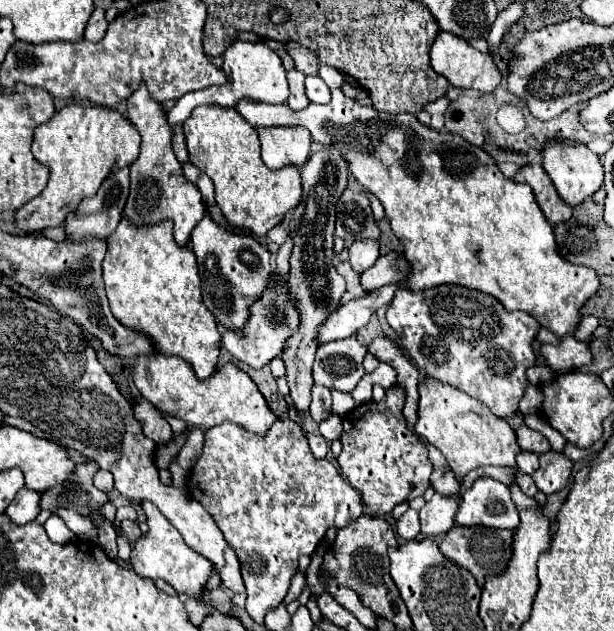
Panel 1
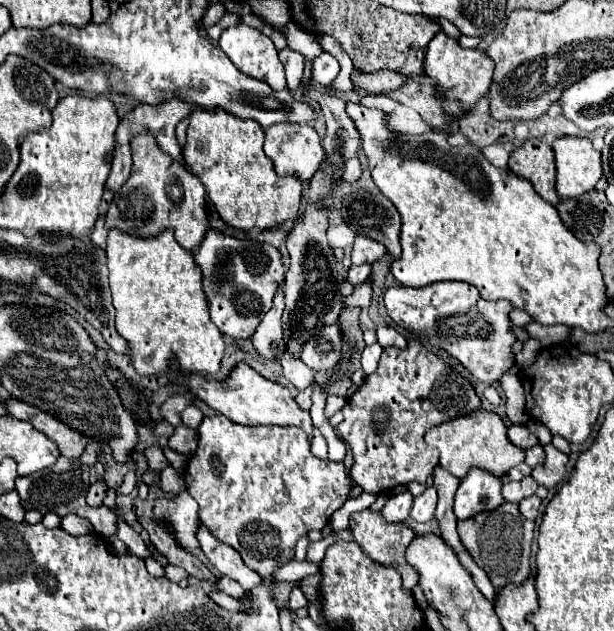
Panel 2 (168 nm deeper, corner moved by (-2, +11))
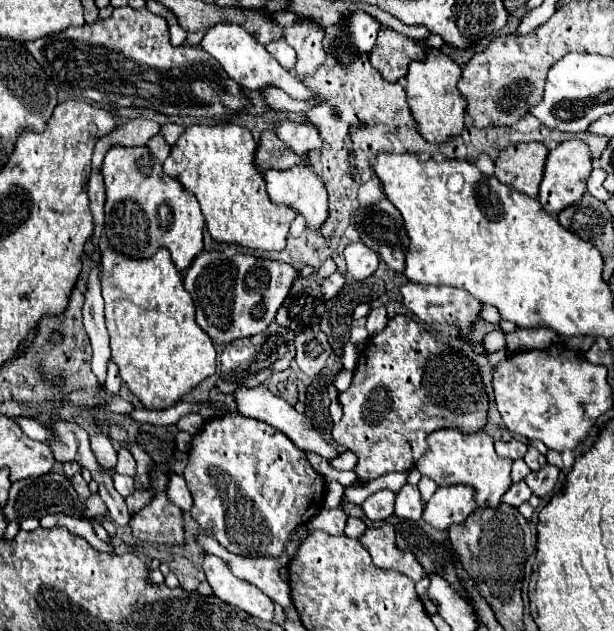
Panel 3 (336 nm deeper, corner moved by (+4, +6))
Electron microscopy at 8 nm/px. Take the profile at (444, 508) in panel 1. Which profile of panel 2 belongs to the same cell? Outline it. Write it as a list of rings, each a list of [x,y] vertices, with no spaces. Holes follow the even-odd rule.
[[[427,487],[419,497],[415,497],[411,517],[415,521],[431,521],[435,517],[435,507],[437,507],[437,489]]]

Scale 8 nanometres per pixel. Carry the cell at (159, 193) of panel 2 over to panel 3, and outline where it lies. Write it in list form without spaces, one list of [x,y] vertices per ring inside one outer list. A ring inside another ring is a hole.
[[[113,146],[101,172],[105,178],[105,234],[111,248],[127,258],[151,258],[159,248],[167,248],[177,270],[185,272],[203,252],[205,218],[195,196],[163,172],[147,146]]]

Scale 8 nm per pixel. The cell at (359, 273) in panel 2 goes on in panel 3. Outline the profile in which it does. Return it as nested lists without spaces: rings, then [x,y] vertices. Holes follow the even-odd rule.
[[[335,272],[335,274],[331,274],[327,280],[323,280],[323,282],[321,282],[321,294],[323,294],[323,300],[333,298],[333,296],[341,290],[343,284],[345,284],[345,278],[343,278],[343,274],[339,274],[339,272]]]

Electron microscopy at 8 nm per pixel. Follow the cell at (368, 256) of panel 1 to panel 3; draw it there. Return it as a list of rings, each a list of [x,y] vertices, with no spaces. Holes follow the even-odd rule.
[[[363,242],[349,244],[345,248],[345,260],[347,260],[347,272],[355,280],[369,278],[379,266],[379,254],[375,254],[375,250],[367,248]]]

